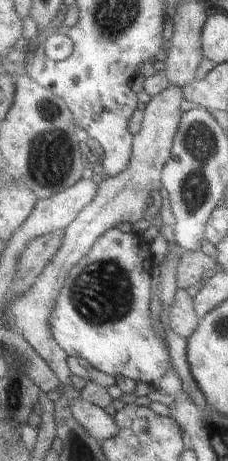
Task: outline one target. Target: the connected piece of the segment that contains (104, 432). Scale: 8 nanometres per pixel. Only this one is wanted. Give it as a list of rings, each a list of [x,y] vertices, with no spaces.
[[[82,396],[71,405],[77,421],[87,428],[87,431],[103,443],[117,437],[121,428],[115,418],[109,415],[105,409],[87,401]]]

